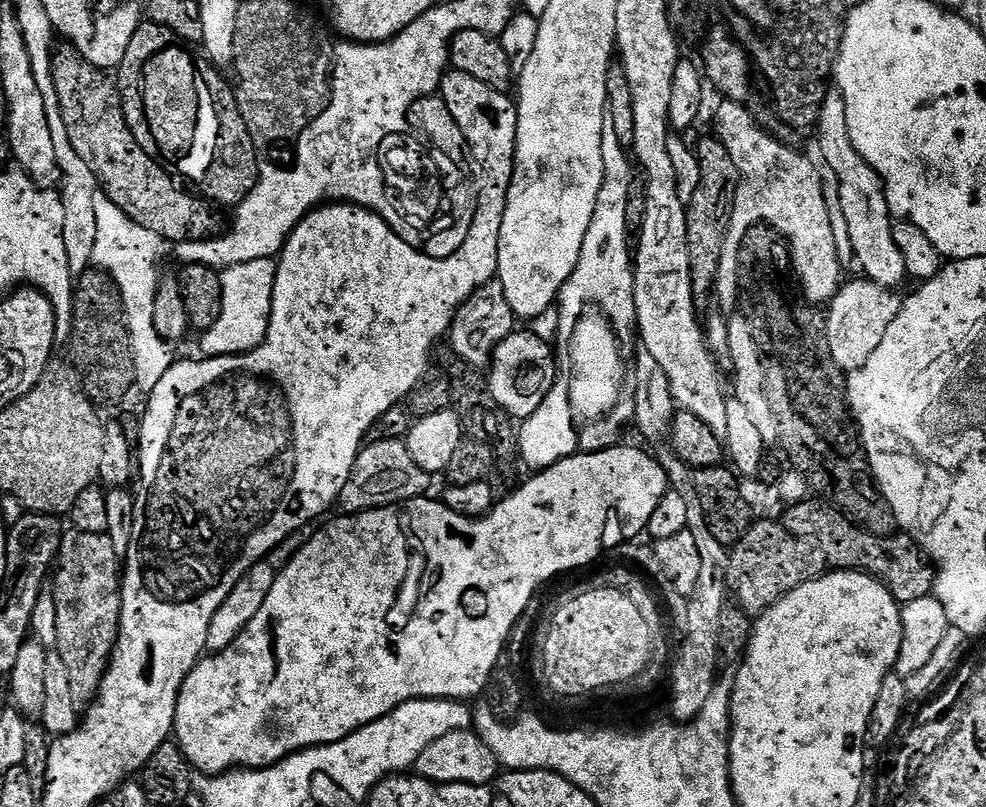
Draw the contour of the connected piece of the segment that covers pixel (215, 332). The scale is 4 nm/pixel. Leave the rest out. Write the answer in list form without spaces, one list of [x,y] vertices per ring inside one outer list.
[[[254,259],[221,271],[222,306],[214,326],[201,333],[203,357],[235,356],[252,352],[264,341],[272,309],[276,265],[273,259]]]

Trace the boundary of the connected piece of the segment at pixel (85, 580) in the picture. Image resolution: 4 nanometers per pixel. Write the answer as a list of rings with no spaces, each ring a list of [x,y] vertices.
[[[69,530],[63,533],[60,541],[60,555],[58,563],[54,568],[54,584],[56,580],[56,589],[52,592],[52,600],[56,603],[56,620],[54,627],[58,630],[58,642],[55,651],[60,653],[62,662],[66,662],[66,670],[70,673],[70,690],[72,691],[74,702],[77,706],[87,706],[96,699],[96,695],[100,692],[102,686],[102,678],[108,673],[108,664],[112,661],[112,649],[116,647],[116,639],[120,633],[120,585],[122,583],[122,560],[116,555],[114,550],[114,542],[110,542],[110,538],[102,533],[84,533],[77,530]]]

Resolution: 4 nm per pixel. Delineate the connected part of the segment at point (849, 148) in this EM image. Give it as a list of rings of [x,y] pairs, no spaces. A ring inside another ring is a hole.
[[[832,90],[829,91],[828,97],[824,99],[824,105],[822,106],[822,110],[820,111],[820,122],[816,125],[814,129],[815,135],[818,134],[818,142],[822,146],[822,154],[826,158],[826,162],[830,162],[830,167],[834,169],[834,174],[838,174],[838,186],[842,190],[842,210],[846,217],[846,223],[848,229],[850,230],[850,242],[854,245],[854,254],[856,255],[856,264],[858,268],[861,268],[863,275],[867,277],[869,280],[873,280],[875,284],[878,286],[882,286],[883,288],[891,288],[893,290],[899,289],[899,284],[906,280],[908,276],[908,272],[906,270],[906,262],[903,261],[903,254],[901,250],[898,250],[898,245],[894,242],[894,217],[892,211],[888,209],[888,203],[886,202],[886,194],[884,193],[884,183],[880,181],[880,175],[873,170],[870,166],[870,162],[866,162],[862,158],[862,154],[858,154],[858,150],[854,150],[854,142],[850,142],[850,130],[846,126],[846,106],[844,105],[843,98],[840,97],[839,91]]]

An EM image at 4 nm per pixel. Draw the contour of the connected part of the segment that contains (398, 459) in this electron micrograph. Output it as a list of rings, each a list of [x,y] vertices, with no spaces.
[[[403,439],[376,441],[373,444],[365,443],[361,447],[360,453],[356,455],[356,461],[352,467],[350,478],[346,486],[340,492],[338,508],[341,513],[351,514],[354,512],[367,512],[370,508],[386,508],[389,506],[400,506],[409,500],[423,497],[424,492],[432,484],[433,477],[414,458],[410,456],[410,450]]]

